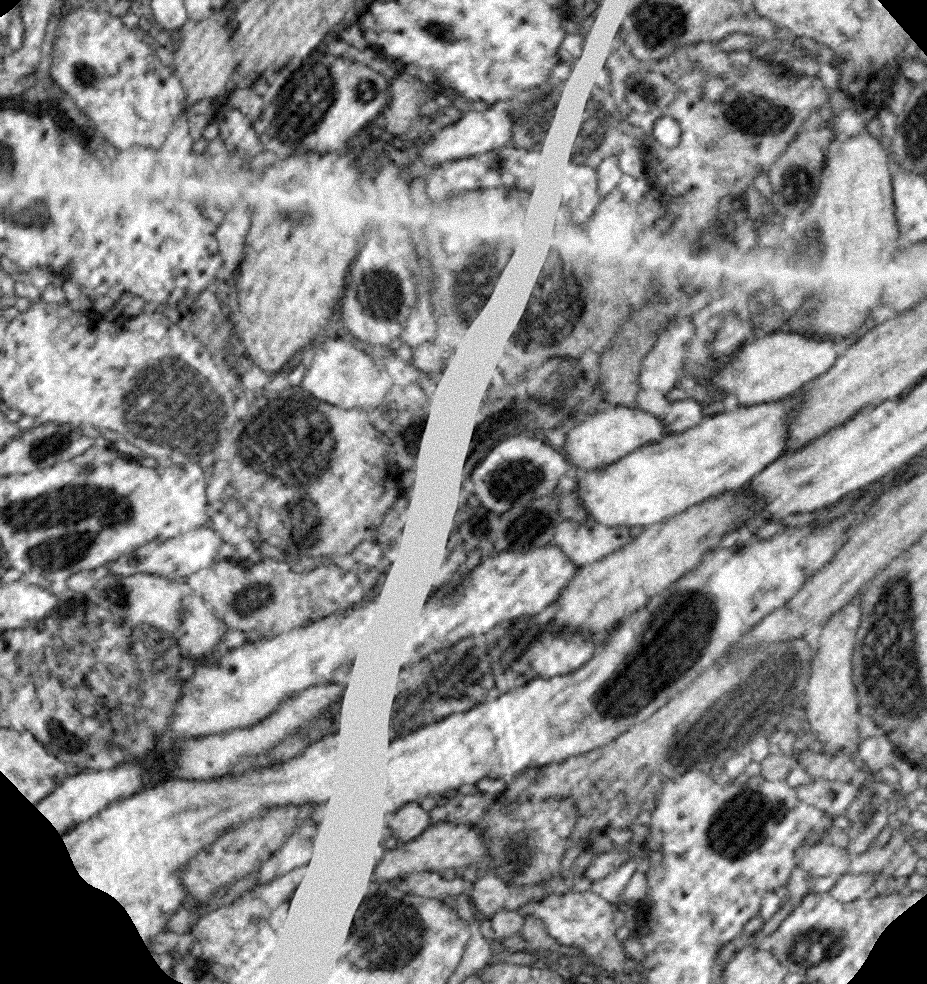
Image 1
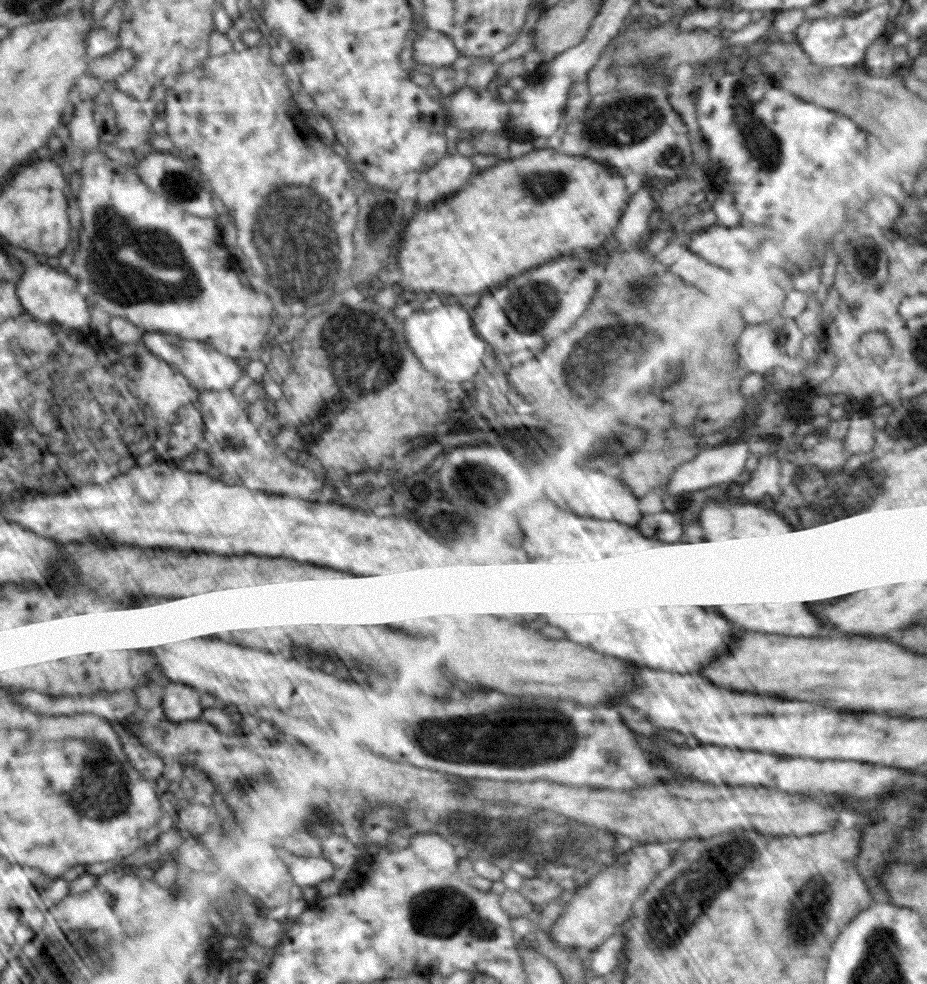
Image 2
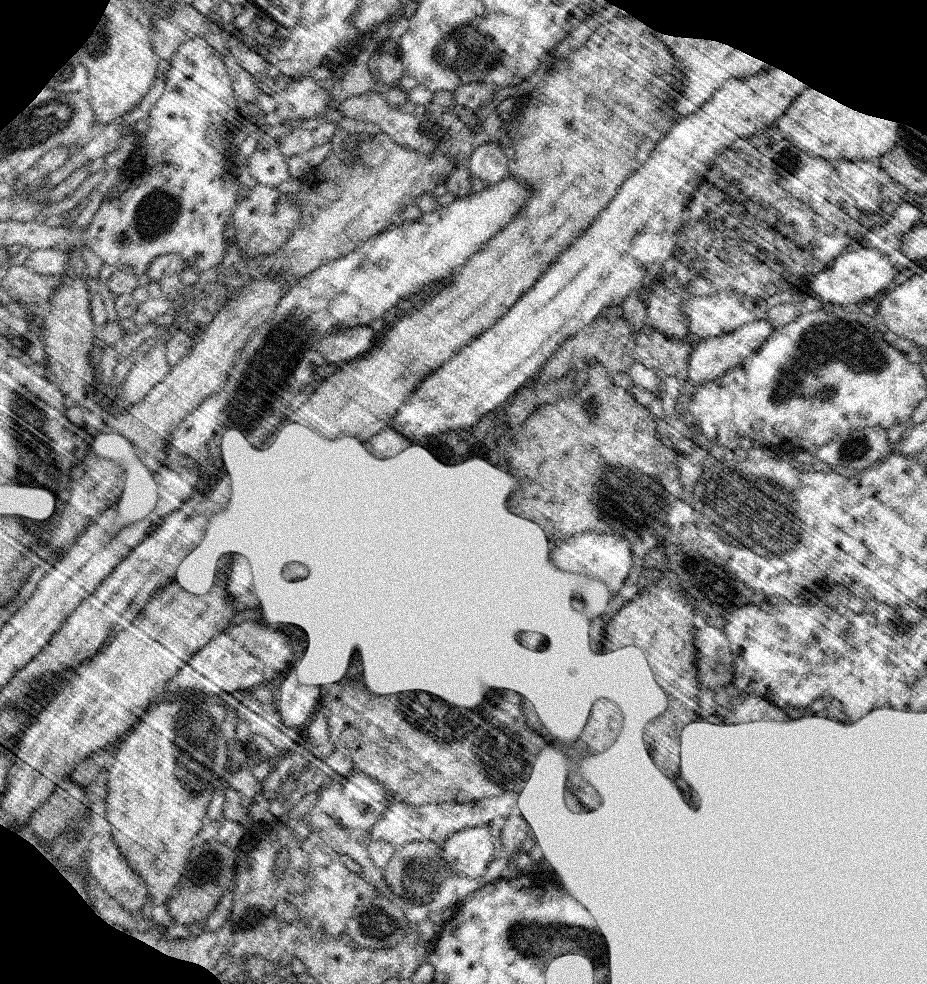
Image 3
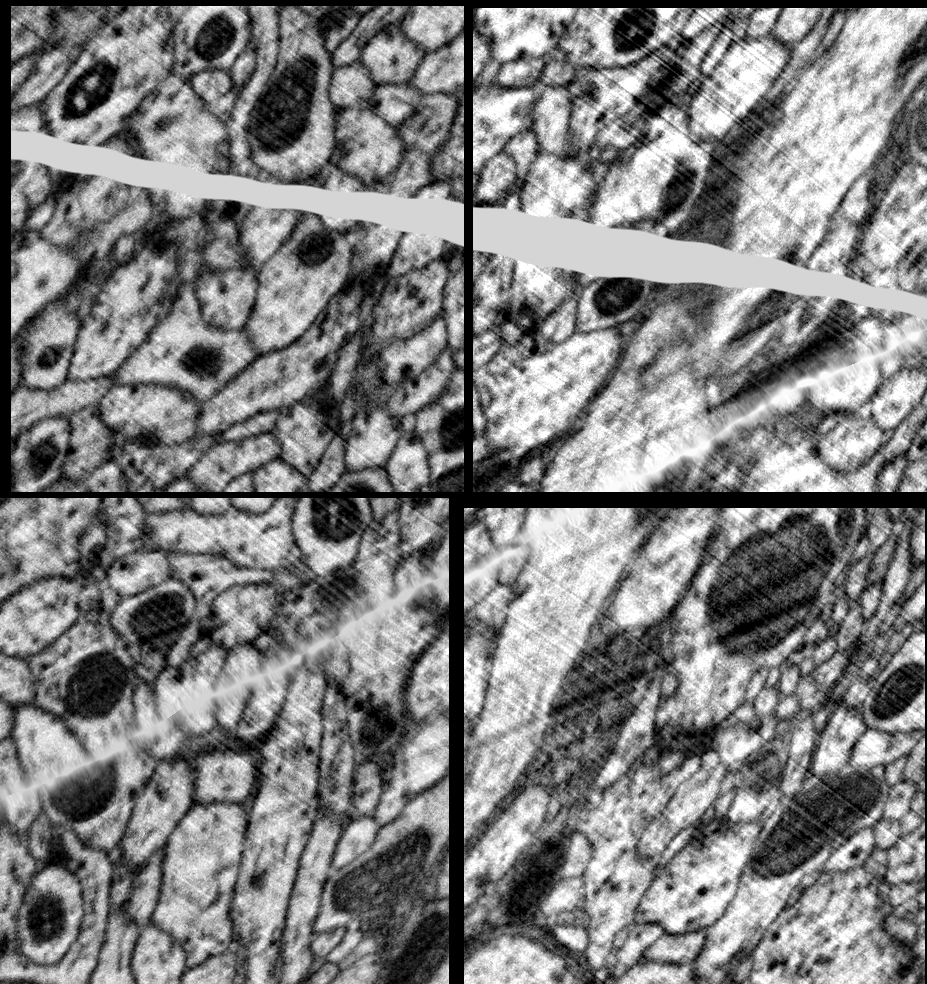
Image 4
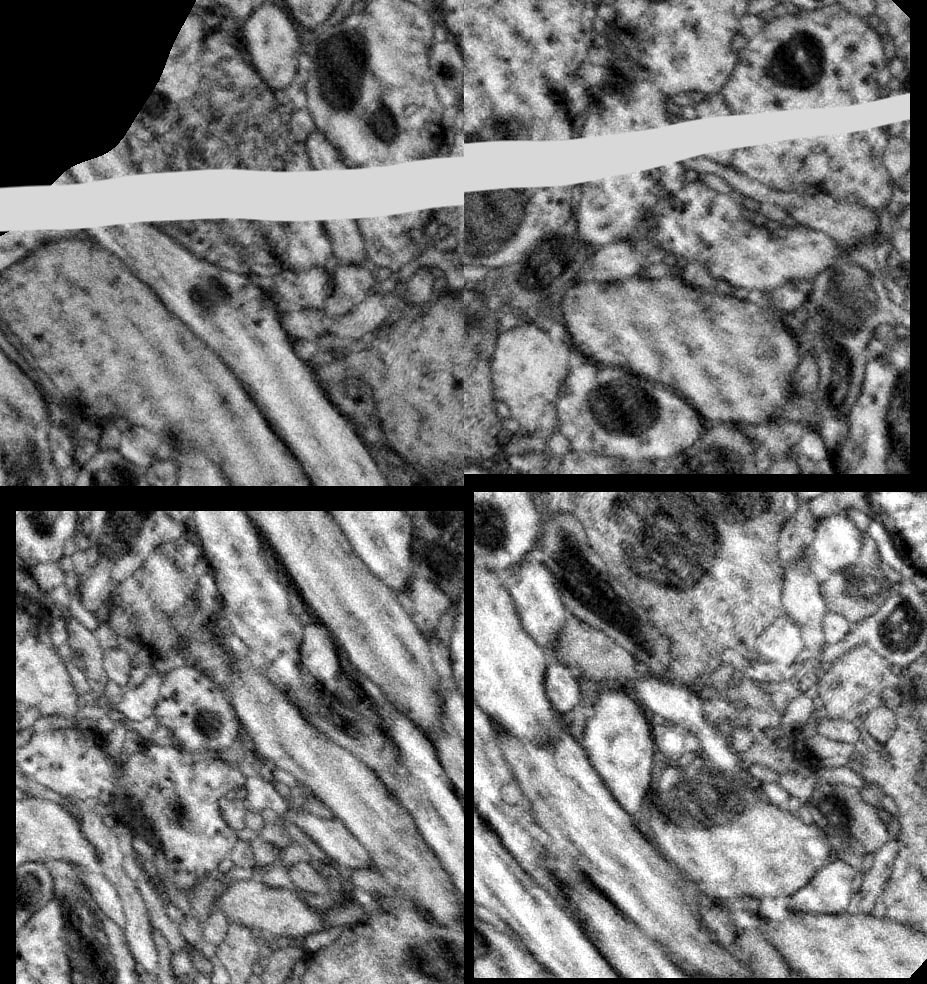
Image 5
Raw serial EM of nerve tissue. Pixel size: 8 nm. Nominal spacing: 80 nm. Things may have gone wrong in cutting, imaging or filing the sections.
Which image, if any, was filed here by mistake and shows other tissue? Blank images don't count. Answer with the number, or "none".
4

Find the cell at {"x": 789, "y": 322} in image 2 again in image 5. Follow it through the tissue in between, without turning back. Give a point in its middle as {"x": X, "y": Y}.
{"x": 782, "y": 640}

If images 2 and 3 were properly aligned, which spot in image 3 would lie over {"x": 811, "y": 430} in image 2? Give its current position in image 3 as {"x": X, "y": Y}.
{"x": 272, "y": 779}

